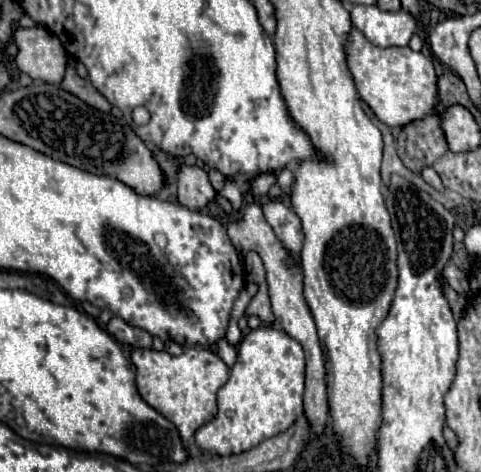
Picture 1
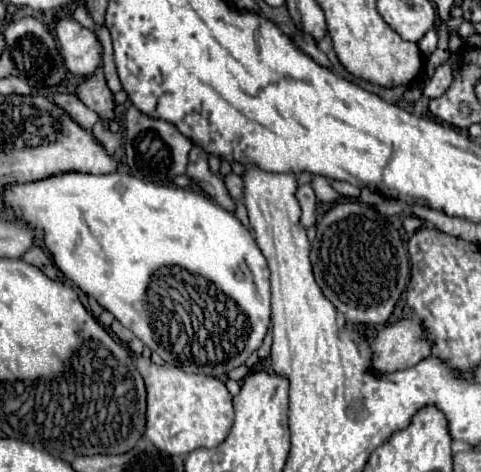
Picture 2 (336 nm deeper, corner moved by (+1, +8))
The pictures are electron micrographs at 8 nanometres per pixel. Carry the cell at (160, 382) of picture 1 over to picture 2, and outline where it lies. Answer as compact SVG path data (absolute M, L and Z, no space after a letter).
M144 356L136 358L138 372L148 384L144 438L170 456L186 456L198 448L216 448L232 428L232 396L214 376L190 376L174 366L158 366Z

